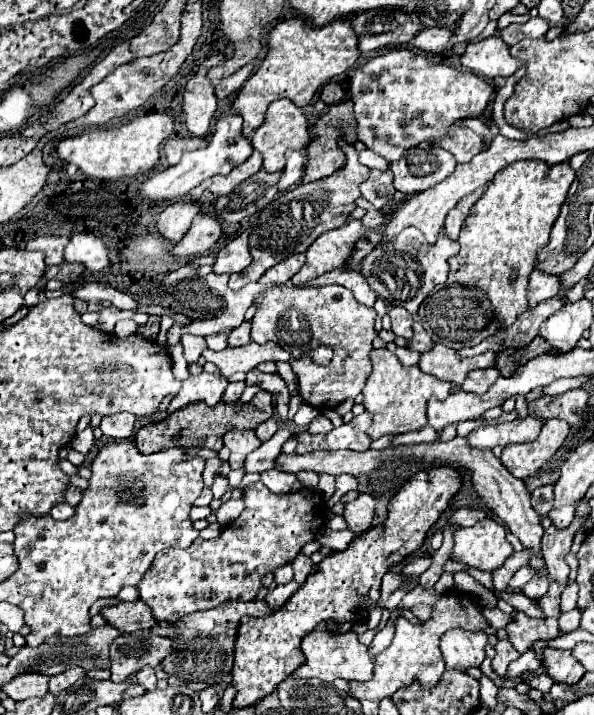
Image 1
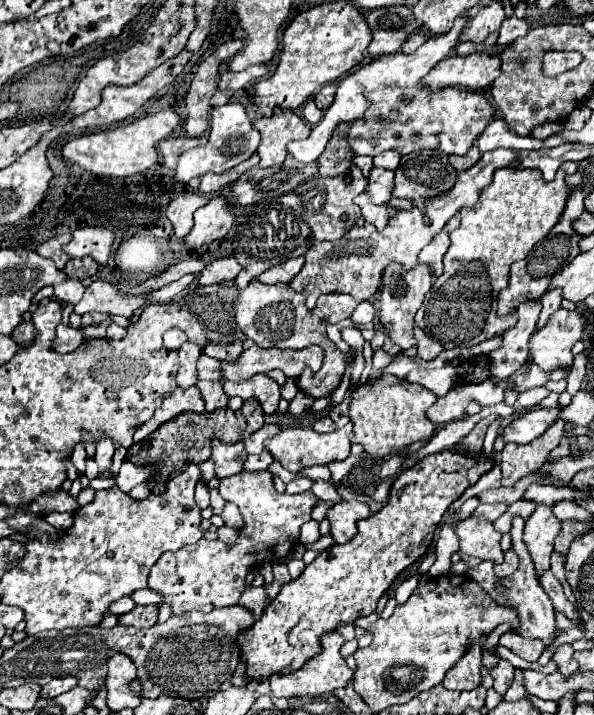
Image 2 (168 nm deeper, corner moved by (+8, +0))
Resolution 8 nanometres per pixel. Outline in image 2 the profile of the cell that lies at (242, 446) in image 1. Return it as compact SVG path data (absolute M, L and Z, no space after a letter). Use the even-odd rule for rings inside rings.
M214 440L210 458L216 466L216 478L222 480L242 472L242 466L246 462L246 450L244 444L222 444L220 440Z

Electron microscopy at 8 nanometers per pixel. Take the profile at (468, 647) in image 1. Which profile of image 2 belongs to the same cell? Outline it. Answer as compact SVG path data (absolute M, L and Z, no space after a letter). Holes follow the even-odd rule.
M474 644L474 648L470 648L470 652L466 652L466 656L462 656L462 660L458 660L454 668L450 668L446 678L442 680L442 686L448 690L474 690L472 686L478 688L482 684L480 656L480 646Z

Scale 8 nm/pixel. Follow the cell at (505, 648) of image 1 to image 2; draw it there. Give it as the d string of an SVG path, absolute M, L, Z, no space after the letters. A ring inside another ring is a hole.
M500 658L498 666L490 670L490 676L494 678L494 690L504 696L504 692L508 690L508 686L510 686L512 680L514 680L514 668L512 668L512 664L510 664L508 660Z

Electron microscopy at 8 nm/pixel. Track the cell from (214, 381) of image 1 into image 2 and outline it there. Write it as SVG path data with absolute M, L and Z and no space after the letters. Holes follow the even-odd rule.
M176 388L162 404L162 408L158 408L158 412L154 412L154 416L142 424L142 428L138 428L138 432L134 434L134 442L144 440L150 432L158 430L164 422L176 418L182 412L204 412L204 404L202 404L202 396L198 392L198 388L188 388L188 392L182 392L180 388Z

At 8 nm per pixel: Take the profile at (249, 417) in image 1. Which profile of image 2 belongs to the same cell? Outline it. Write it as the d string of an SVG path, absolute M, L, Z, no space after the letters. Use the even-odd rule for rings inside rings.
M258 400L244 402L244 406L236 412L232 412L230 408L224 408L218 412L202 412L202 414L184 412L182 416L178 416L178 420L170 420L170 422L162 424L162 428L158 428L150 436L146 436L146 440L134 444L128 450L126 458L136 466L158 468L154 472L154 476L150 476L146 480L146 484L152 494L160 494L166 490L166 482L168 482L170 474L174 470L180 470L182 464L202 464L210 458L210 442L214 438L218 438L224 444L234 444L234 442L242 442L244 438L252 436L262 426L264 426L264 412L262 412Z

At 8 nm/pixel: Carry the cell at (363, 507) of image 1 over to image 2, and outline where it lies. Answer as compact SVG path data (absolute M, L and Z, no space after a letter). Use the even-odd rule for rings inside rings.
M336 502L328 512L326 518L330 522L330 536L334 544L348 542L356 534L356 522L370 516L370 508L364 502Z

